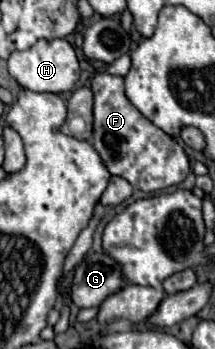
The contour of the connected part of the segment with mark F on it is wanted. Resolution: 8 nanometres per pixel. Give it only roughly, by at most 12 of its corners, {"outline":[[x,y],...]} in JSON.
{"outline":[[95,74],[91,146],[143,192],[191,172],[175,138]]}

